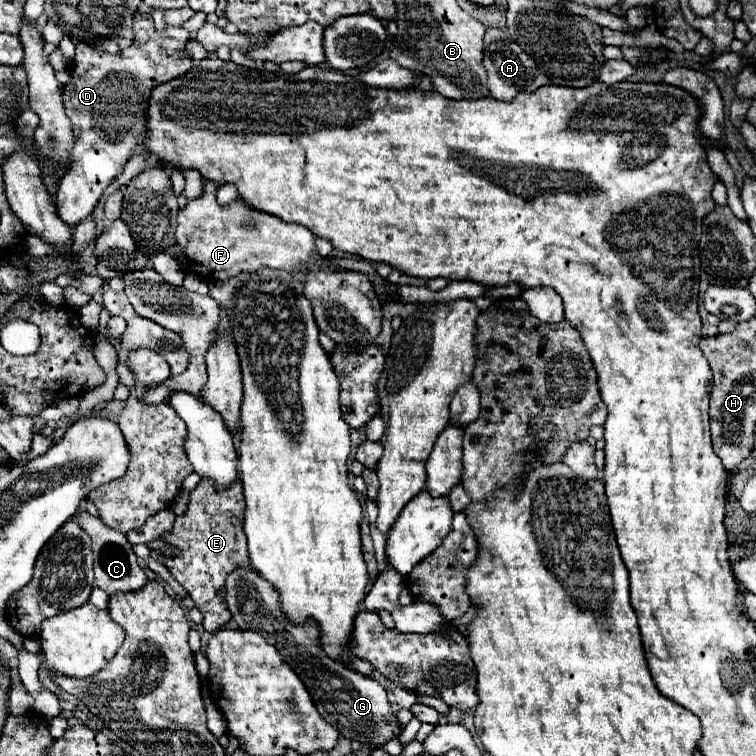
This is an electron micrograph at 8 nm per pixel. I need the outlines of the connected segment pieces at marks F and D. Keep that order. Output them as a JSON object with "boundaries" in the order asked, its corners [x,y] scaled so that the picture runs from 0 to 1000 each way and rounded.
{"boundaries":[[[[269,235],[269,254],[263,262],[253,262],[247,265],[245,275],[237,278],[234,286],[234,304],[231,304],[231,323],[221,325],[221,336],[229,339],[237,352],[245,360],[255,360],[266,368],[274,368],[276,373],[282,370],[303,370],[316,360],[327,360],[327,357],[343,357],[345,352],[353,354],[366,354],[366,357],[377,357],[385,362],[406,362],[406,360],[459,360],[459,354],[454,352],[443,352],[440,341],[435,339],[425,339],[417,328],[417,310],[398,299],[398,296],[382,296],[374,294],[372,288],[345,280],[340,275],[332,275],[327,267],[321,267],[319,262],[292,272],[287,267],[287,243],[276,241]]],[[[181,16],[176,40],[176,61],[160,71],[142,71],[102,58],[99,79],[91,87],[94,108],[83,114],[83,140],[97,164],[99,190],[73,265],[75,283],[86,296],[102,296],[120,286],[139,249],[189,193],[194,183],[194,140],[202,116],[237,103],[253,90],[253,77],[245,71],[250,53],[245,37],[221,34],[218,42],[208,42],[200,21]]]]}

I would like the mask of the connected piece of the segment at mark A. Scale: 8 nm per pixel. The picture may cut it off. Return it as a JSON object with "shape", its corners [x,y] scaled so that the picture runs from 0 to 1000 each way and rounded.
{"shape":[[[644,37],[642,42],[642,66],[639,66],[639,85],[647,98],[647,119],[649,127],[657,132],[679,132],[687,122],[708,122],[710,116],[726,111],[726,103],[708,87],[708,79],[694,71],[676,50],[671,42],[663,37]]]}

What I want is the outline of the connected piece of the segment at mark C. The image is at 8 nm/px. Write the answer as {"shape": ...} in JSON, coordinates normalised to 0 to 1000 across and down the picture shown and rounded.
{"shape":[[[102,677],[97,685],[120,709],[120,722],[123,722],[123,735],[126,735],[126,746],[123,746],[123,751],[126,751],[126,775],[139,780],[144,788],[152,786],[152,783],[181,780],[184,775],[192,775],[194,759],[184,749],[181,735],[176,730],[176,722],[171,720],[165,706],[160,706],[157,701],[147,701],[142,693],[136,693],[131,685],[120,683],[118,677]]]}

